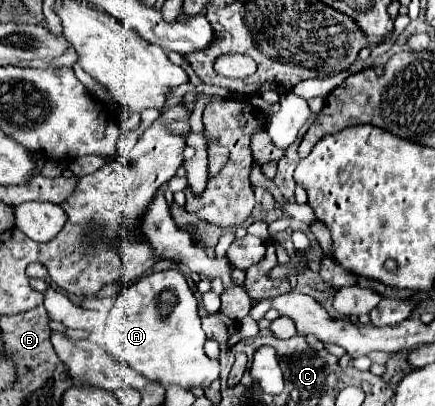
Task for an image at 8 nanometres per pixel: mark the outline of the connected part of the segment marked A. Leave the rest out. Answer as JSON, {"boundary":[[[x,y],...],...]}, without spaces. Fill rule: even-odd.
{"boundary":[[[168,269],[143,275],[138,282],[134,282],[132,286],[128,286],[124,292],[118,294],[112,308],[114,308],[112,312],[118,318],[114,318],[114,322],[112,322],[114,330],[112,330],[112,338],[108,338],[106,350],[116,360],[142,372],[148,380],[160,382],[164,388],[170,384],[180,384],[184,388],[192,388],[192,386],[208,388],[220,376],[218,360],[210,360],[202,348],[206,342],[206,336],[204,336],[202,326],[200,326],[198,300],[192,294],[186,278],[179,271]]]}

